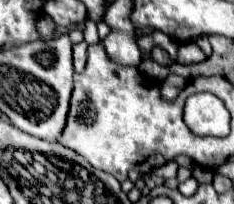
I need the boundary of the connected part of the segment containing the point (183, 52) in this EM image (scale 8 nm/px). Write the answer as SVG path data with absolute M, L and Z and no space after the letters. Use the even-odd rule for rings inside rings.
M183 44L183 46L179 46L177 58L181 60L181 64L193 64L193 62L185 62L185 60L205 60L207 56L197 44Z

